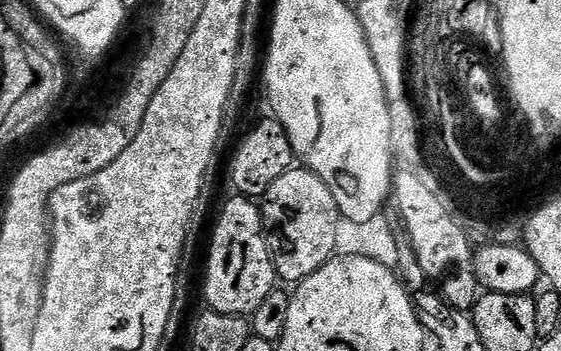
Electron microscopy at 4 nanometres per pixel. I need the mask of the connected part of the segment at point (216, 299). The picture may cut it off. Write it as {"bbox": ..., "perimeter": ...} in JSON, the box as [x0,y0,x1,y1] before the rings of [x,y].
{"bbox":[203,194,277,317],"perimeter":[[[238,194],[232,195],[232,200],[227,200],[223,204],[223,209],[219,212],[219,217],[215,220],[215,229],[211,232],[211,249],[207,252],[207,269],[203,272],[203,296],[207,299],[206,307],[213,312],[221,314],[233,314],[234,316],[250,317],[252,312],[257,310],[257,306],[261,306],[261,302],[265,302],[265,298],[269,298],[269,294],[276,291],[277,277],[275,275],[275,261],[271,259],[271,249],[267,242],[265,229],[263,227],[263,214],[260,205],[254,199]]]}

